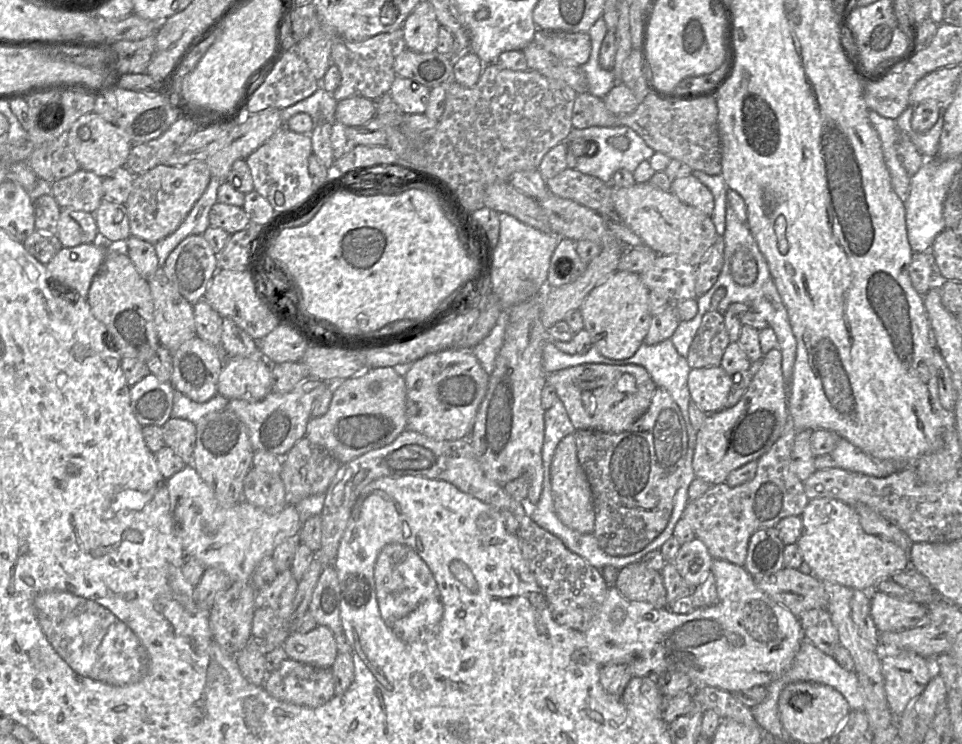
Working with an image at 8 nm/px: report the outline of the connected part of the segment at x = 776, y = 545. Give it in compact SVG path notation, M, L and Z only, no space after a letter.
M774 527L755 531L748 542L744 568L755 579L779 571L784 567L784 547Z

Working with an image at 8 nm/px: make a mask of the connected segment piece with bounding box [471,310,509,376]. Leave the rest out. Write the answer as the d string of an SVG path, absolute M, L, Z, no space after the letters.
M503 310L491 332L471 349L471 352L489 376L495 368L496 358L503 345L508 324L509 310Z

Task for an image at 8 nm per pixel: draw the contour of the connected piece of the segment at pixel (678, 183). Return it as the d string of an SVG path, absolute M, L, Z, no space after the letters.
M689 175L673 180L670 191L683 203L699 209L712 218L715 204L713 194L695 176Z

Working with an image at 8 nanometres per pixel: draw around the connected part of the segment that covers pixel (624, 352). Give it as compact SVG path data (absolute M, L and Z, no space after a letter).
M616 271L602 281L585 298L579 310L593 347L601 355L614 360L632 357L649 331L653 319L650 306L650 291L640 275L627 271Z

